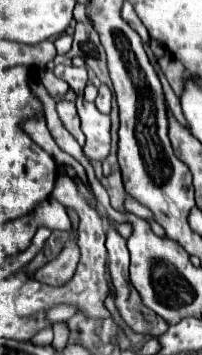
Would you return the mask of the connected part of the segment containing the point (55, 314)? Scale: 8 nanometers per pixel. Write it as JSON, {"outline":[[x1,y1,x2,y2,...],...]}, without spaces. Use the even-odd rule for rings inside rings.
{"outline":[[60,304,60,308,52,308,52,310,50,310,50,316,48,316,48,318,52,320,52,324,56,324,56,322,62,322,62,320,72,318,76,312,78,312,78,310,76,310,74,306]]}

